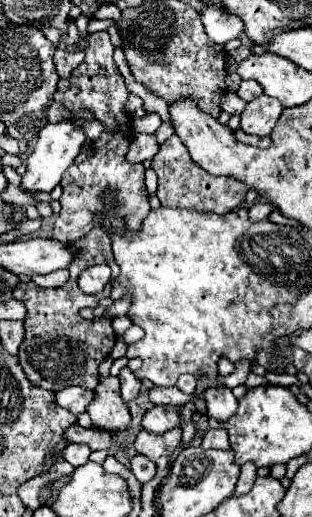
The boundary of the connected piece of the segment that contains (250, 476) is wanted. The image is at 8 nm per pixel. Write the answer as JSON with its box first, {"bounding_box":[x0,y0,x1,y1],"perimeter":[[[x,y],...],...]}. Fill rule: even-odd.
{"bounding_box":[234,464,258,494],"perimeter":[[[252,464],[242,466],[242,474],[240,474],[240,480],[238,480],[238,486],[236,486],[234,494],[244,494],[244,492],[248,492],[252,488],[252,484],[256,480],[256,470],[258,468],[252,466]]]}

